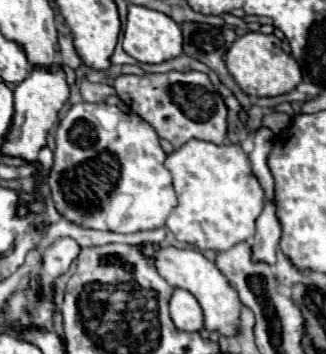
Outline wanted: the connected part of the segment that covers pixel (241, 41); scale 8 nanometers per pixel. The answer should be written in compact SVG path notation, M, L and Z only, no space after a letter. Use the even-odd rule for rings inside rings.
M247 32L239 36L225 56L229 74L239 88L249 96L279 96L291 92L301 82L301 68L297 60L281 48L281 40L273 34Z

